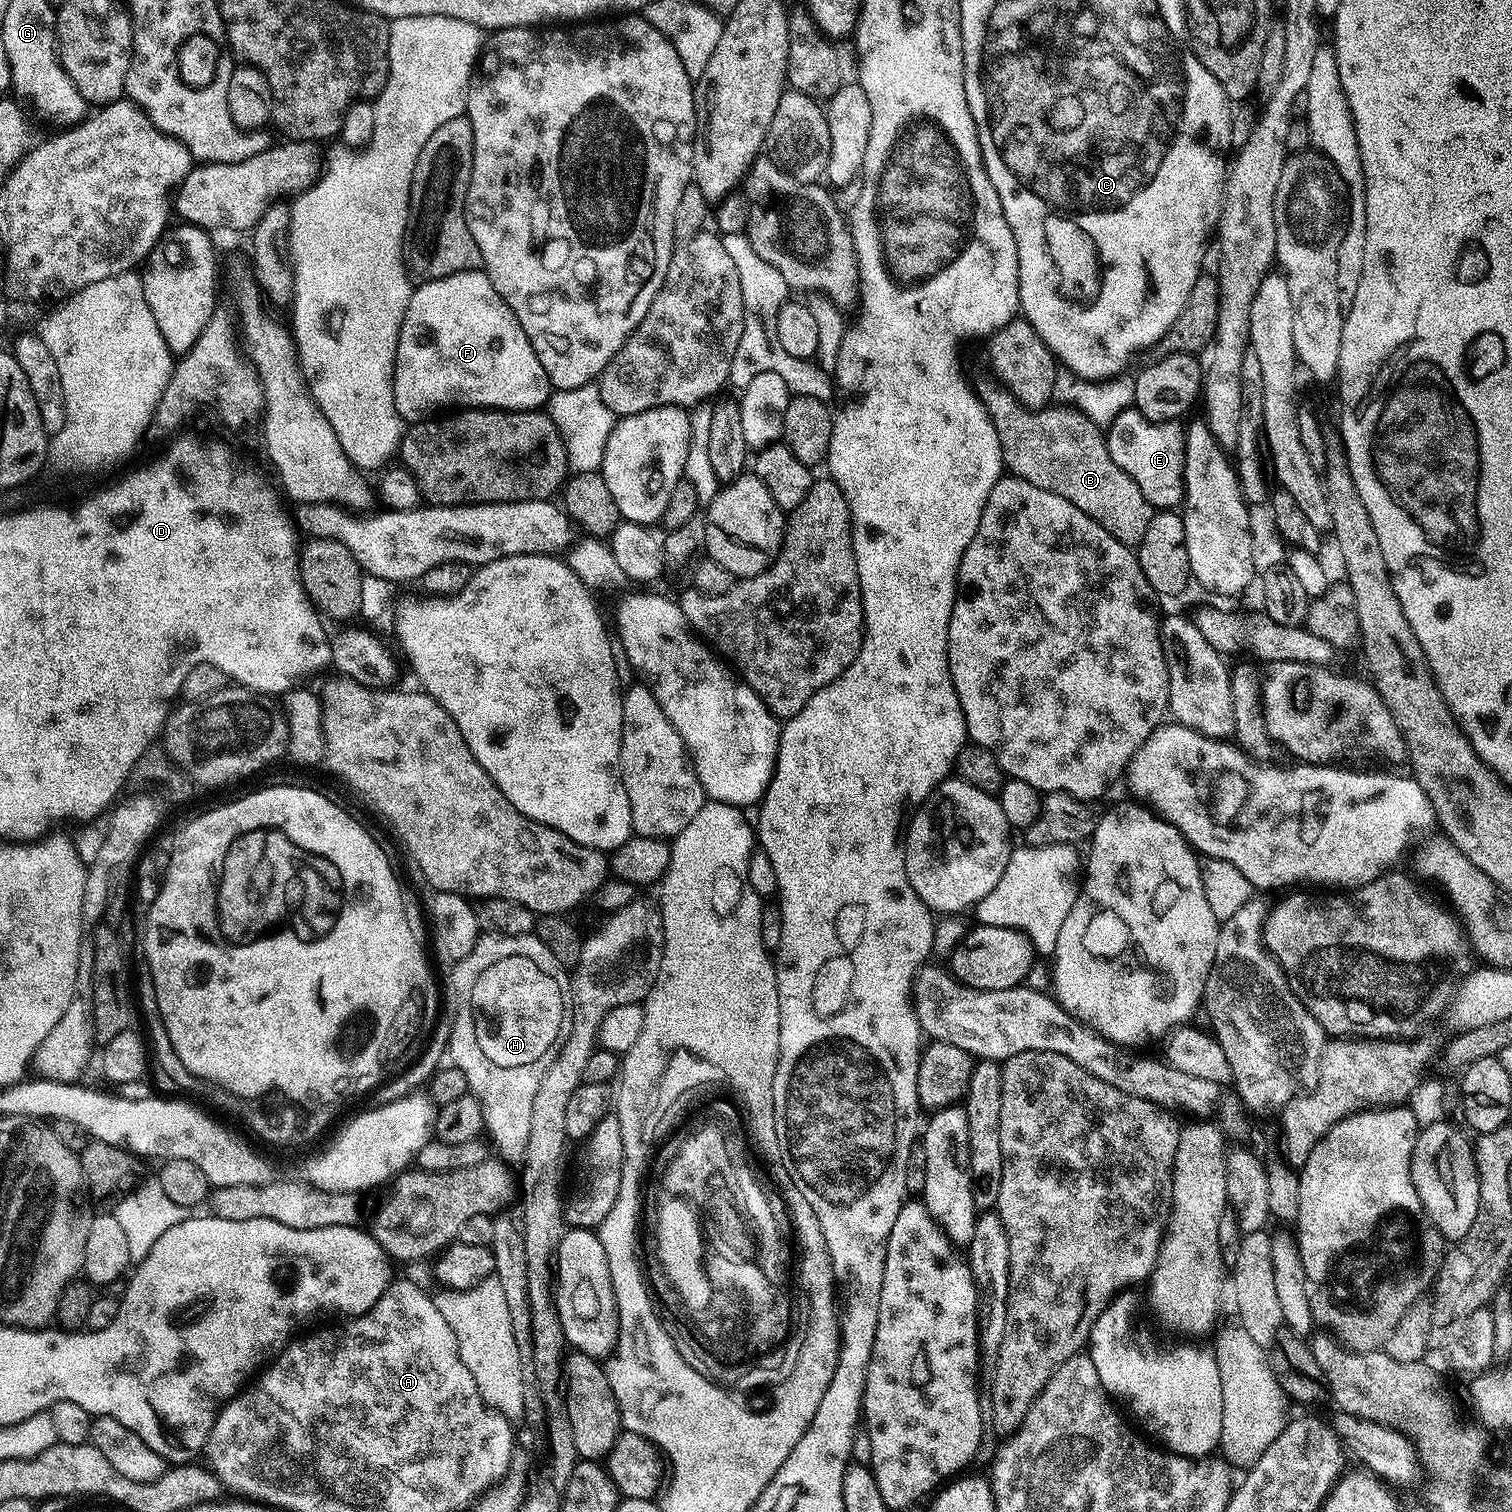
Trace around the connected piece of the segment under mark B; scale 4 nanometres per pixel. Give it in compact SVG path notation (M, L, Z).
M991 382L984 389L979 389L978 395L984 407L988 409L988 416L992 420L994 430L998 434L1000 453L1004 459L1004 468L1011 475L1022 478L1042 490L1050 490L1050 494L1058 494L1066 498L1066 502L1074 502L1082 514L1094 518L1118 542L1128 548L1135 549L1146 535L1146 526L1150 526L1150 518L1154 511L1152 503L1138 490L1138 482L1110 458L1108 441L1102 428L1083 415L1076 408L1049 406L1036 411L1025 408L1015 400L1002 386Z

